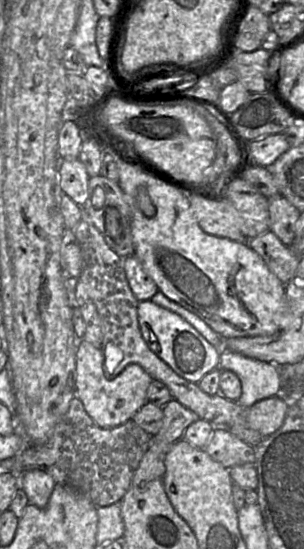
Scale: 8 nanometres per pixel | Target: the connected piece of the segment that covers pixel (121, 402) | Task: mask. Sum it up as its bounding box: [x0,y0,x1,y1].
[75,339,153,428]

